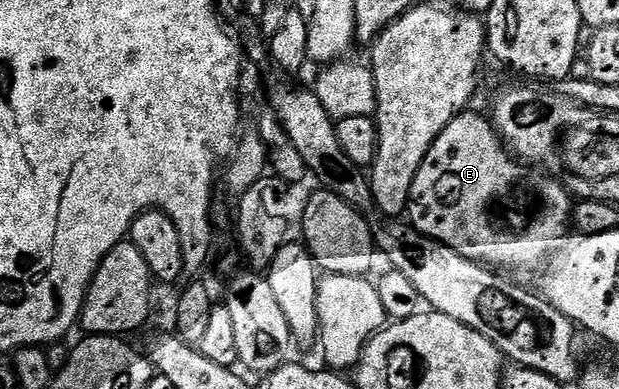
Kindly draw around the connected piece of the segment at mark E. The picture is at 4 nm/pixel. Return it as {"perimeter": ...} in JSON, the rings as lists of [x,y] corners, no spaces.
{"perimeter":[[[467,109],[447,125],[440,137],[436,137],[412,181],[409,226],[478,264],[494,269],[511,267],[514,271],[541,268],[567,242],[566,234],[571,234],[572,196],[565,183],[541,170],[534,170],[538,169],[531,169],[511,154],[487,116],[485,119],[474,109]]]}

